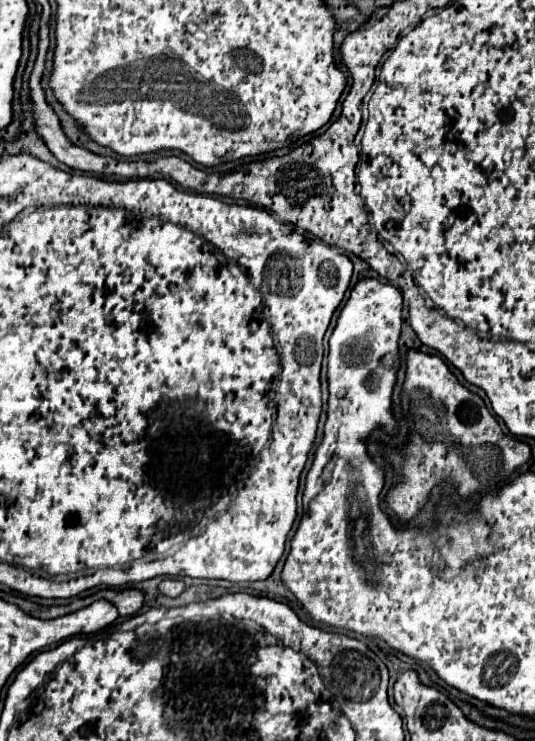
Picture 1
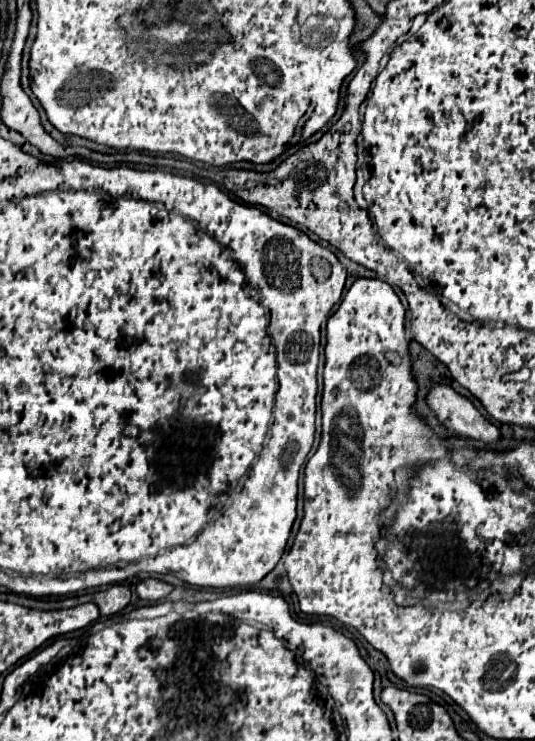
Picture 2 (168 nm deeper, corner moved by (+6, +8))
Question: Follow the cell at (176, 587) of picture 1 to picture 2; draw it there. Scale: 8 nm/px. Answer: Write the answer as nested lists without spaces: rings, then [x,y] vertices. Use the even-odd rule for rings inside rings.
[[[145,578],[139,582],[137,586],[137,596],[143,598],[143,600],[151,600],[151,602],[157,602],[161,598],[165,598],[169,592],[173,590],[171,584],[163,582],[163,580],[155,580],[155,578]]]

